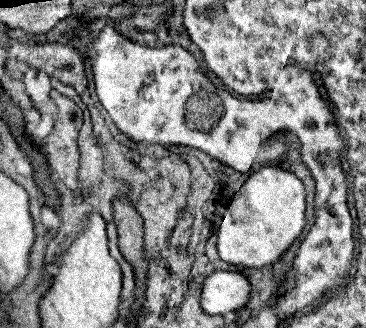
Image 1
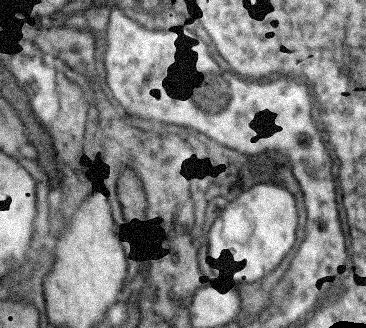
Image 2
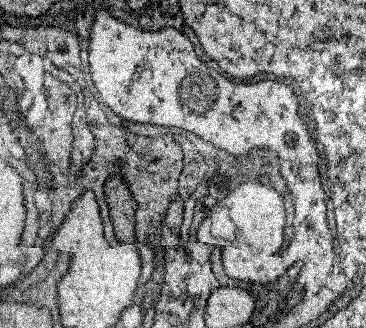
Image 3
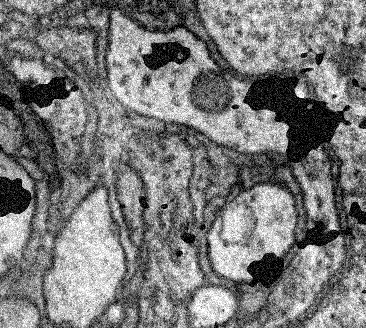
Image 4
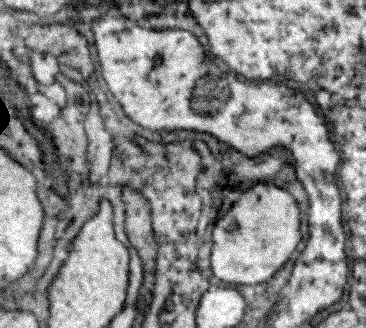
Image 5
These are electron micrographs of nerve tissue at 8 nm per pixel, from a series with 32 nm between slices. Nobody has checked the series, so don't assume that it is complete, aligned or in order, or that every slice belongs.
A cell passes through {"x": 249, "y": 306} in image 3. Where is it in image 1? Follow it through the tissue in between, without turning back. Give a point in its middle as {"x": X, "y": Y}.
{"x": 226, "y": 291}

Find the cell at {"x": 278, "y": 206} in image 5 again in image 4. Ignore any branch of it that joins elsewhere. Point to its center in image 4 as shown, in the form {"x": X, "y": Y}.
{"x": 248, "y": 236}

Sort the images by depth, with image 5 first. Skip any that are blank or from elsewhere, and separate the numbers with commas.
5, 1, 3, 2, 4

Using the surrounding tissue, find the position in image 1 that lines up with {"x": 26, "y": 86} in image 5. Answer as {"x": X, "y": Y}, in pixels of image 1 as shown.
{"x": 19, "y": 102}

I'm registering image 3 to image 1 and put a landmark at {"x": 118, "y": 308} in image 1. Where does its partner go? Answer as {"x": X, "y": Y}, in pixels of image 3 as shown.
{"x": 138, "y": 293}

